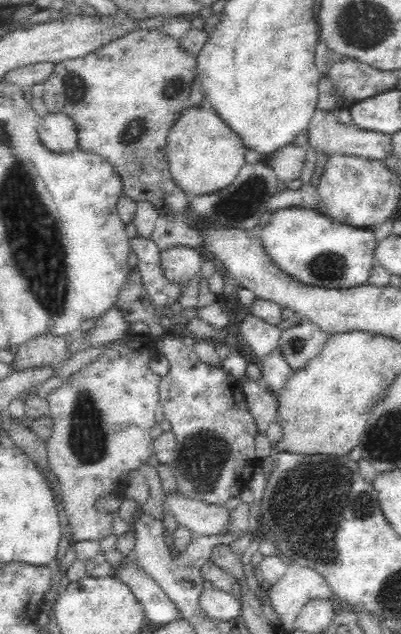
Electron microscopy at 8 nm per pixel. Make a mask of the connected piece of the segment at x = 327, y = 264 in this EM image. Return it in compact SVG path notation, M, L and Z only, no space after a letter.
M300 206L278 209L257 234L277 267L311 286L347 288L365 284L376 263L377 241L371 228L334 223L318 209Z

